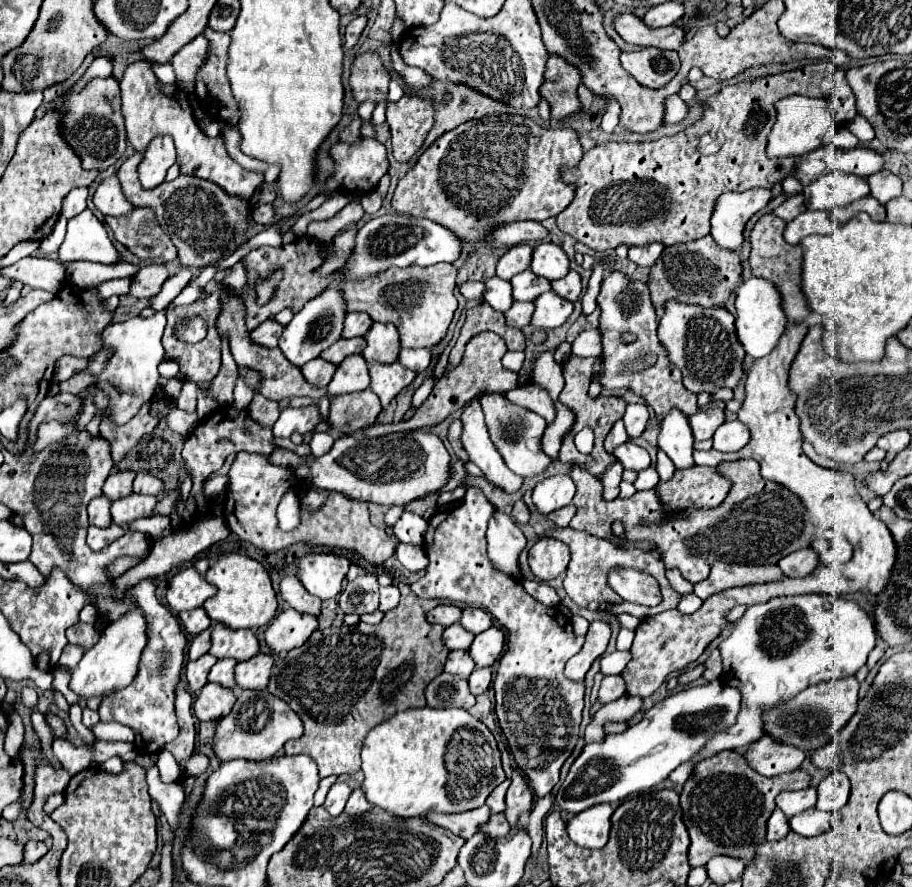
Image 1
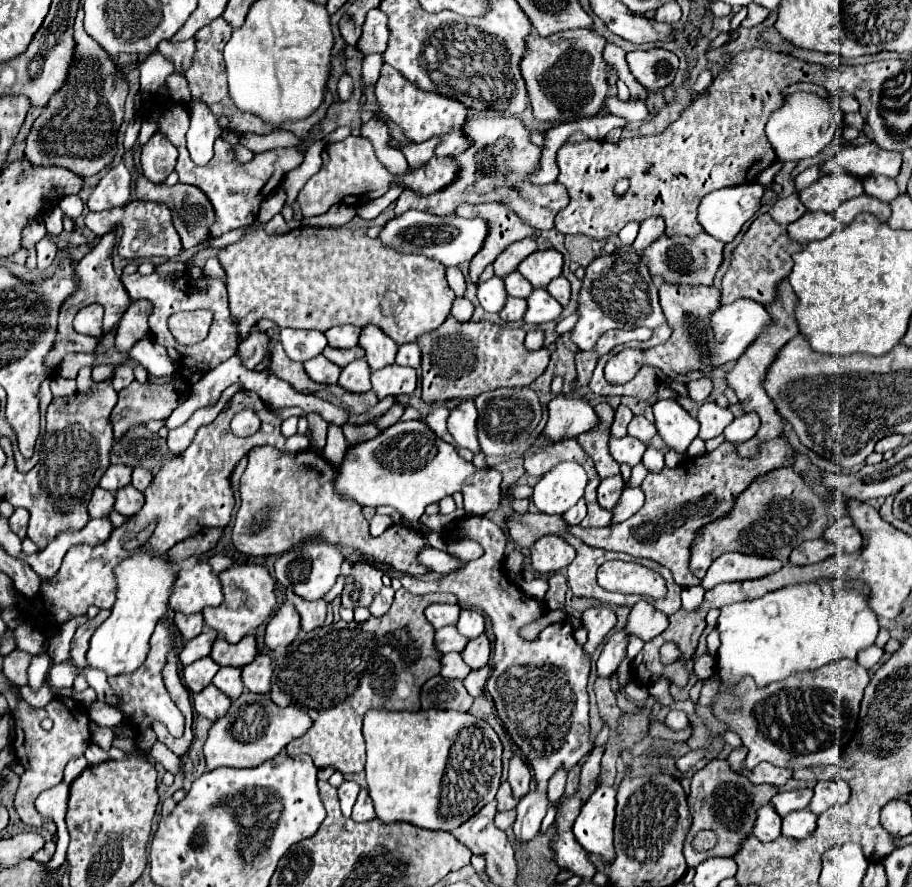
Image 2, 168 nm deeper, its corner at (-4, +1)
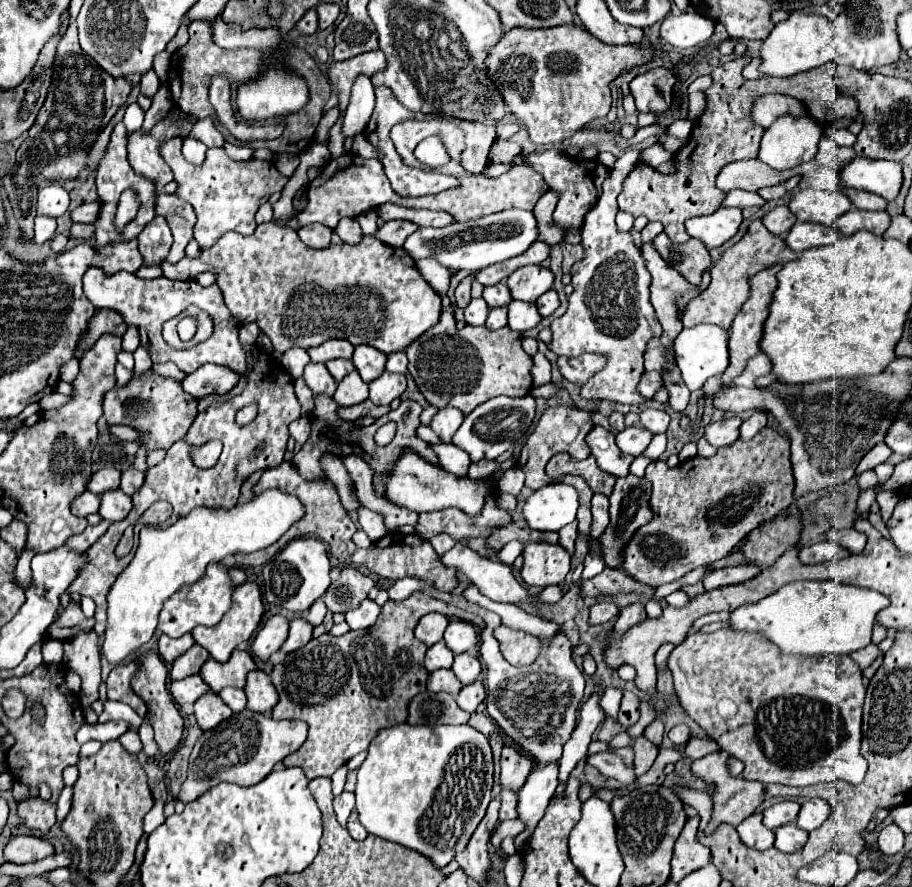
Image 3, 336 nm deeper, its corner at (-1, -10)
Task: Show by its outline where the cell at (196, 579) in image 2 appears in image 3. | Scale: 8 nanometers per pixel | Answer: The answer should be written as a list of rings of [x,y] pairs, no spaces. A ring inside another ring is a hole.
[[[210,564],[206,568],[206,574],[202,580],[198,580],[192,586],[180,588],[176,594],[172,594],[164,602],[164,608],[162,608],[160,620],[158,620],[158,630],[168,634],[170,638],[178,638],[186,632],[192,632],[192,628],[198,624],[214,626],[226,614],[226,610],[230,610],[230,604],[232,604],[230,586],[232,586],[232,582],[228,578],[228,568],[224,564]]]

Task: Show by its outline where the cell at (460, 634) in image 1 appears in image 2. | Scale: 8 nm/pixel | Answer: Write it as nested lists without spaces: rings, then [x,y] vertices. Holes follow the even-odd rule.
[[[443,627],[443,629],[435,631],[435,647],[443,655],[451,653],[451,651],[461,653],[465,649],[465,645],[467,645],[467,639],[455,627]]]

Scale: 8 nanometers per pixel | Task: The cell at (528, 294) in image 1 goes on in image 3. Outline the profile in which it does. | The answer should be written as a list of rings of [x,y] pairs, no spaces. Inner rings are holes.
[[[498,282],[494,286],[488,286],[482,292],[482,298],[488,302],[490,308],[498,308],[498,306],[508,306],[512,302],[510,298],[510,290],[506,286],[506,282]]]

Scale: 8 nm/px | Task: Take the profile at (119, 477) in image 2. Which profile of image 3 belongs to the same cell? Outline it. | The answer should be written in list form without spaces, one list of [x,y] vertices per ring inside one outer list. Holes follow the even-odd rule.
[[[104,468],[94,474],[94,478],[88,484],[88,490],[102,496],[106,490],[118,490],[120,488],[120,472],[116,468]]]

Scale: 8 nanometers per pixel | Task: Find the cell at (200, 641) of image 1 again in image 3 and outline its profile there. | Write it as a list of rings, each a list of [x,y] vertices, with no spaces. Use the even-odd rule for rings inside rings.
[[[194,644],[188,652],[184,652],[170,668],[170,678],[172,680],[182,680],[186,676],[192,676],[192,674],[198,674],[202,664],[208,660],[208,650]]]

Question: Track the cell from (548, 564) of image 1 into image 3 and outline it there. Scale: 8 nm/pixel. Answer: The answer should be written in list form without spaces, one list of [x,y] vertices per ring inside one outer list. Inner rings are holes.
[[[526,544],[522,556],[524,568],[520,576],[528,586],[544,588],[550,584],[562,584],[570,570],[570,554],[556,544]]]

